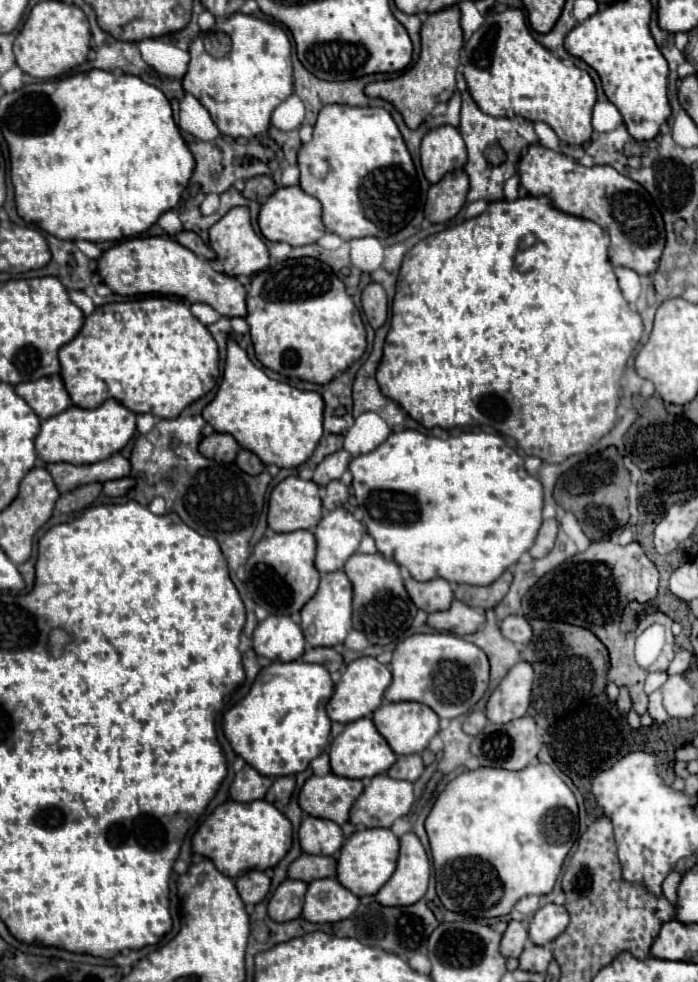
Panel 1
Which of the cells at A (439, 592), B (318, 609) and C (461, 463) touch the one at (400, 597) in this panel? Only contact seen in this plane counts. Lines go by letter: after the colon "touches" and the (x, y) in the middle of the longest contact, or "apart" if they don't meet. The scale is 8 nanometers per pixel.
A: touches (409, 595)
B: touches (351, 599)
C: touches (390, 559)

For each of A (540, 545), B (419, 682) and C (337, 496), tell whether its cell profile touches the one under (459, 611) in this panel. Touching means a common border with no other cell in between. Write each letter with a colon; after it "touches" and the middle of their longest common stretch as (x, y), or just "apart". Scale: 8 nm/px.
A: apart
B: touches (442, 631)
C: apart

